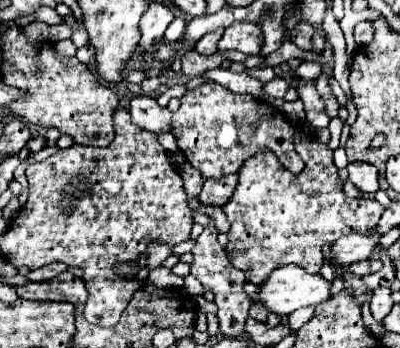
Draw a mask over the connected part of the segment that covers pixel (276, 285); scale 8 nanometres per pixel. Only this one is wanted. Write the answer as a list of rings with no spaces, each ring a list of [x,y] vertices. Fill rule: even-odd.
[[[289,264],[273,270],[259,286],[255,302],[261,302],[273,314],[291,314],[301,306],[321,304],[329,300],[331,284],[321,274],[309,274]]]

